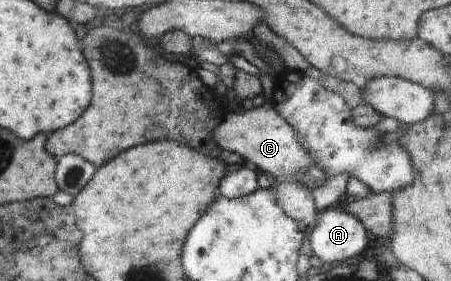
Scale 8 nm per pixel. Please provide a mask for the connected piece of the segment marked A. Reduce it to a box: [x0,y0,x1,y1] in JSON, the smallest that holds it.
[309,209,371,263]

